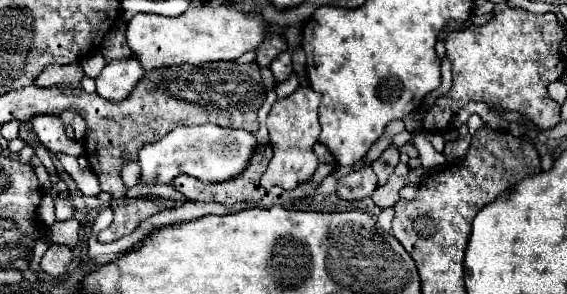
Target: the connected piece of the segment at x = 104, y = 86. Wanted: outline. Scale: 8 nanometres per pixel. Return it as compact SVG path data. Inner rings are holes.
M136 57L116 59L112 63L106 63L102 73L96 77L96 91L104 99L122 101L124 97L128 97L128 91L132 91L142 75L144 69L140 67L140 61Z

